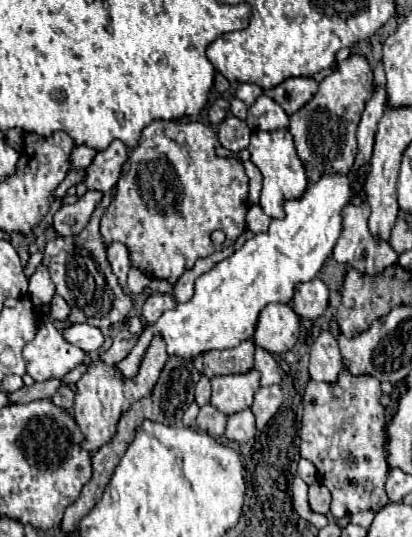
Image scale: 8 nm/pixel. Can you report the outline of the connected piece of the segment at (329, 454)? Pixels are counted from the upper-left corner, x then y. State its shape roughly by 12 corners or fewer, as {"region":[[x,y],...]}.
{"region":[[373,375],[309,381],[301,457],[341,519],[381,511],[385,407]]}

